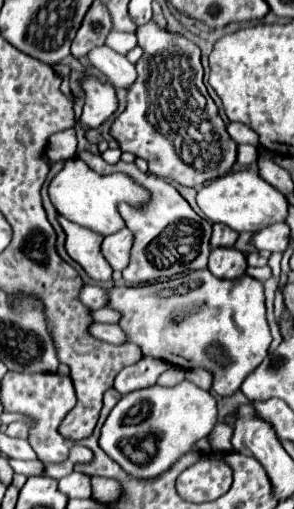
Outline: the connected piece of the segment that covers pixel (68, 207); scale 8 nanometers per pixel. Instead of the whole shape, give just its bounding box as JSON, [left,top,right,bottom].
[48,156,148,236]

